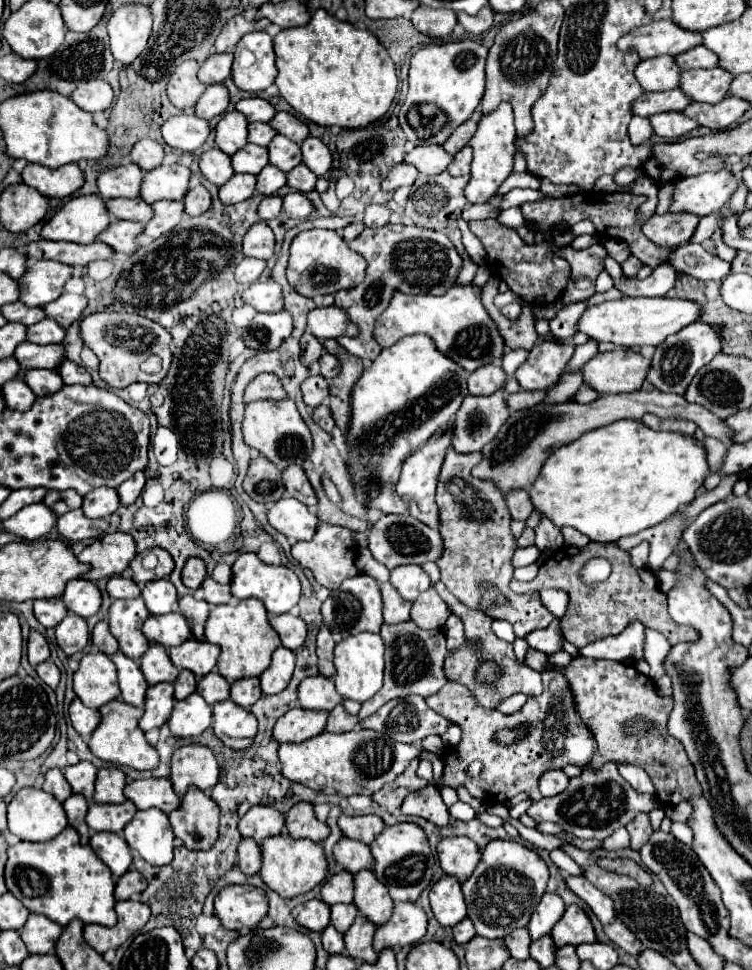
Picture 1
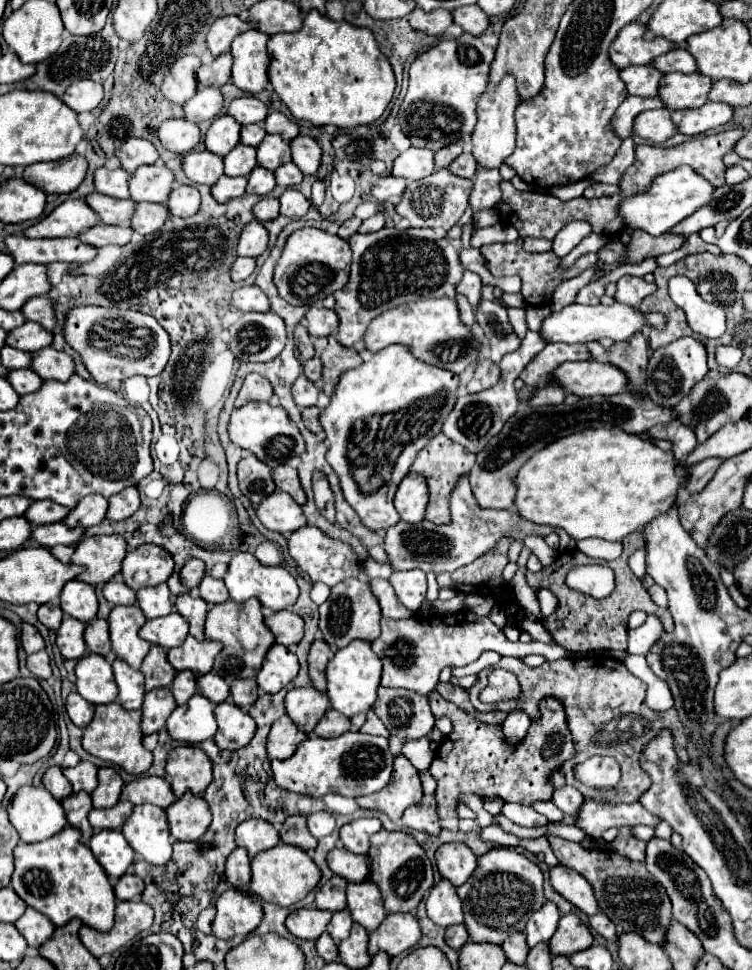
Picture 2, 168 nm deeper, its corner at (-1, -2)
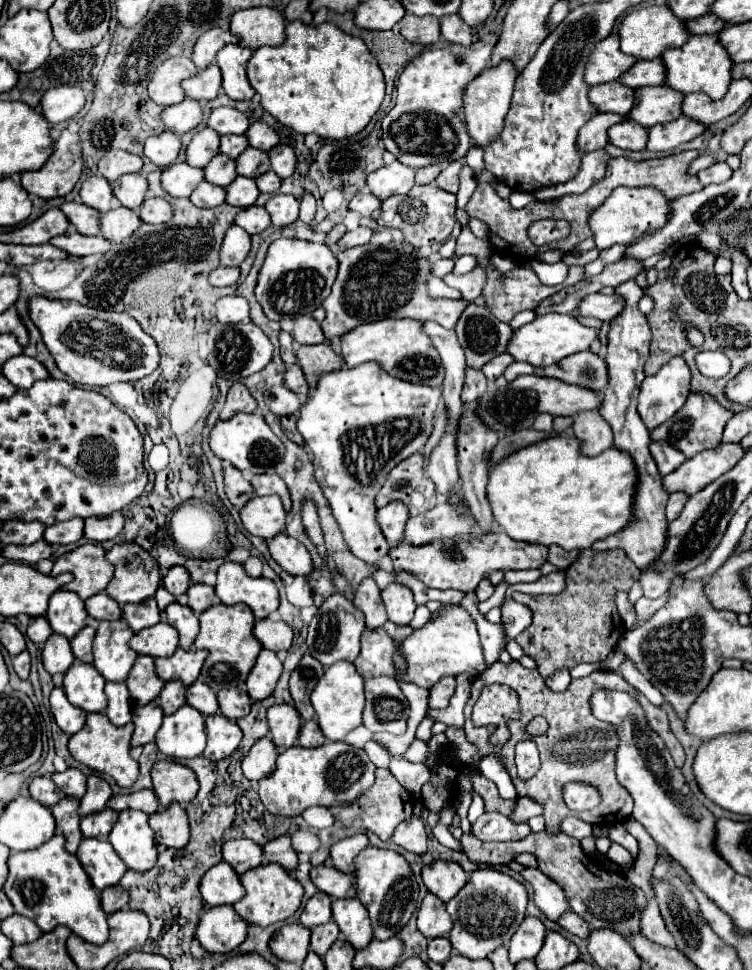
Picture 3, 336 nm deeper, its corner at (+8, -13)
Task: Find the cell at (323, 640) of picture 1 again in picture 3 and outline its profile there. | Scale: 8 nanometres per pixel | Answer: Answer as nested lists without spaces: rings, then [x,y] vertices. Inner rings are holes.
[[[303,654],[299,666],[293,670],[293,674],[289,678],[291,698],[293,698],[295,708],[297,708],[297,712],[303,720],[313,720],[315,718],[315,710],[311,708],[309,694],[317,686],[323,672],[325,672],[325,668],[311,654]]]

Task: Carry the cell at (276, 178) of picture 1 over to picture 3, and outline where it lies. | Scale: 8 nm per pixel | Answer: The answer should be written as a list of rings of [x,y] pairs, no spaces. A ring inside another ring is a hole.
[[[237,176],[225,190],[227,190],[225,202],[231,206],[239,206],[239,208],[253,206],[259,196],[259,190],[255,188],[255,180],[245,178],[245,176]]]

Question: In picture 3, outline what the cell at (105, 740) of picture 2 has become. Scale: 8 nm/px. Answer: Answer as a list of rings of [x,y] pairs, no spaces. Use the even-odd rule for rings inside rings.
[[[87,714],[85,726],[69,738],[69,752],[77,762],[101,774],[111,776],[121,788],[131,788],[139,776],[139,764],[129,756],[131,734],[133,734],[133,724],[113,726],[105,714]]]

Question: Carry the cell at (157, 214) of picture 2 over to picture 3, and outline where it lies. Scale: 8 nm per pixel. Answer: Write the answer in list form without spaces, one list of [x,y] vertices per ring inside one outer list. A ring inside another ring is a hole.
[[[123,206],[101,214],[101,236],[107,238],[109,242],[123,242],[139,226],[141,226],[141,220],[139,220],[137,212],[127,210]]]

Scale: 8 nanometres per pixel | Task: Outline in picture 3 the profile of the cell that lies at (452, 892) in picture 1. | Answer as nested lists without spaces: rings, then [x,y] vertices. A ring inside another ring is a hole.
[[[427,894],[417,912],[417,928],[425,938],[439,938],[449,936],[453,922],[445,910],[445,904],[435,896]]]

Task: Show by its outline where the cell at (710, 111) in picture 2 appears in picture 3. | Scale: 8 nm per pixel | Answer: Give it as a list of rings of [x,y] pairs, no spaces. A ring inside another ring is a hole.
[[[679,116],[673,122],[651,126],[645,148],[653,152],[669,152],[679,144],[693,140],[703,130],[705,130],[703,124],[695,124],[695,120],[687,120],[687,116]]]

